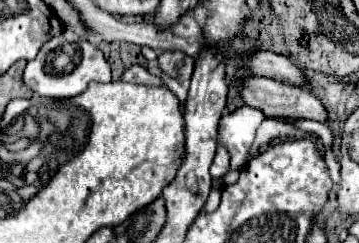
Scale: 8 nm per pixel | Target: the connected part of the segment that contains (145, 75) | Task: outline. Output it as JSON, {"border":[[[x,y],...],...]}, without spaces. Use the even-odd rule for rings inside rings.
{"border":[[[131,65],[129,69],[125,69],[125,73],[121,75],[121,81],[127,81],[127,83],[143,83],[143,85],[163,85],[159,77],[151,75],[141,65]]]}

